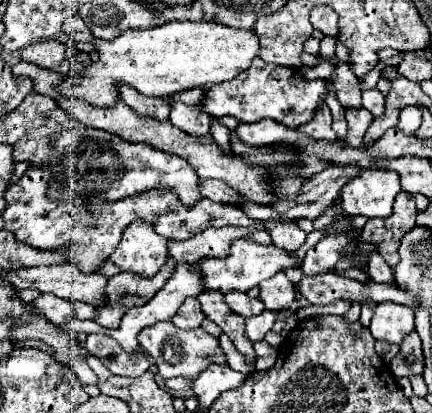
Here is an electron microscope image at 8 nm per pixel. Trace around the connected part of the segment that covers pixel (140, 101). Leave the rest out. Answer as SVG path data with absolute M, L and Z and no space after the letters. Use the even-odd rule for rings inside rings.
M118 82L116 88L122 92L122 100L128 102L128 106L134 108L140 116L150 116L156 120L168 120L170 106L166 104L166 100L144 96L142 92L136 92L136 88L132 88L130 84L122 84L122 82Z

